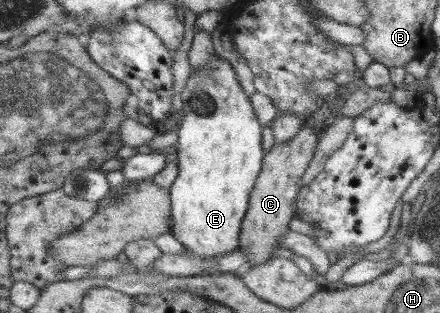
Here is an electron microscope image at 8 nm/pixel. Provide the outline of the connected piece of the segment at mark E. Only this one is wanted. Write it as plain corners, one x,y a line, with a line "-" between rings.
214,52
205,64
190,66
188,79
180,95
183,116
178,129
178,148
174,155
180,171
170,188
175,227
173,236
186,248
186,253
200,258
217,258
239,247
241,220
264,157
260,135
263,127
258,123
249,97
239,86
231,65

